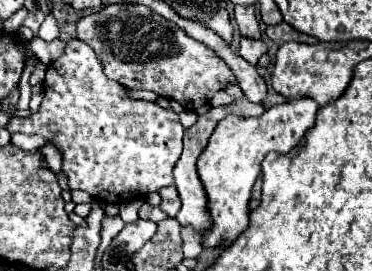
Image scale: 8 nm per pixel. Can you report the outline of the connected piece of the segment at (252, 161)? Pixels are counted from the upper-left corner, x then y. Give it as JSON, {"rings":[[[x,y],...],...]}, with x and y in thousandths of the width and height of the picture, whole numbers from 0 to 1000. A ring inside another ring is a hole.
{"rings":[[[804,362],[804,369],[772,369],[761,384],[745,384],[723,406],[712,406],[696,435],[637,435],[626,421],[605,428],[583,472],[573,480],[562,531],[540,561],[530,590],[530,635],[546,672],[551,716],[556,716],[556,775],[567,790],[567,849],[546,871],[546,915],[578,915],[578,908],[616,908],[659,841],[669,819],[669,731],[675,694],[685,664],[702,649],[702,598],[718,561],[739,554],[750,568],[772,568],[782,546],[804,531],[804,517],[820,502],[820,487],[847,458],[852,384],[836,362]]]}

